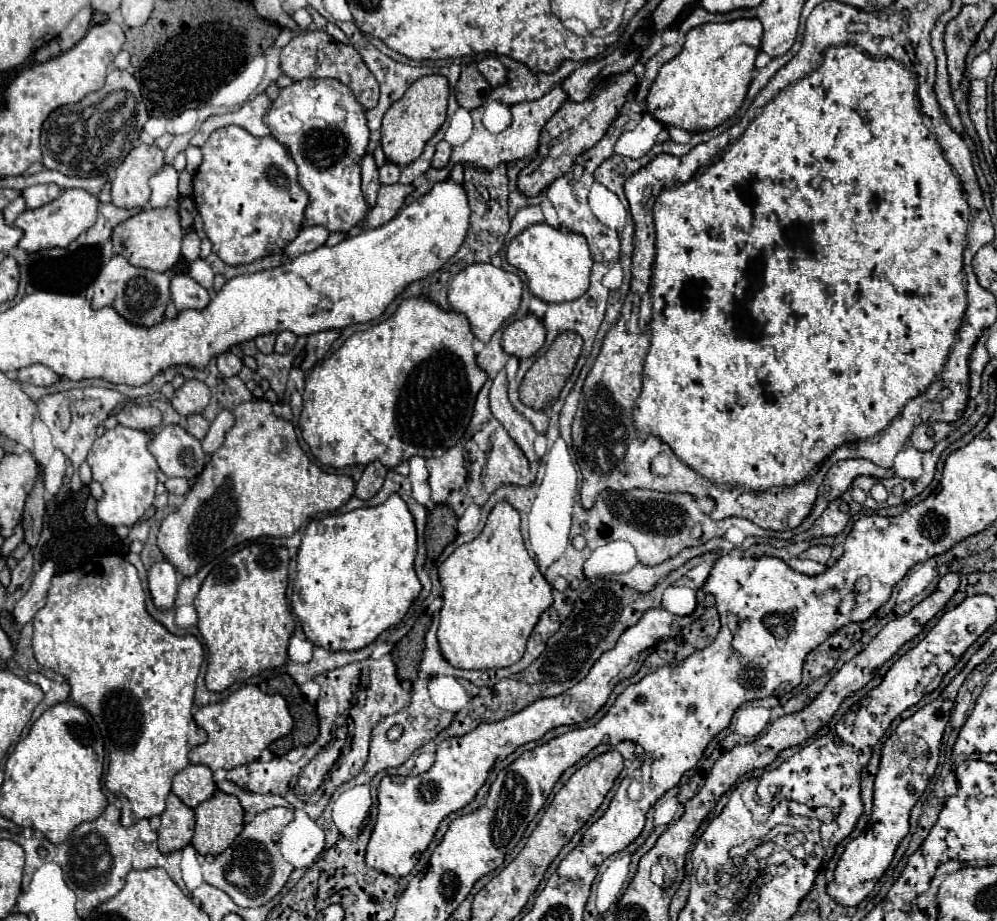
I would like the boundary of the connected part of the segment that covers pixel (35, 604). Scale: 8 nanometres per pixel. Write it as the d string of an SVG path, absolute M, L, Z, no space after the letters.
M53 561L43 563L43 567L35 573L29 591L17 601L17 605L13 609L13 617L15 617L19 627L23 627L27 621L31 621L33 615L45 605L47 589L49 589L53 575L55 575L55 563Z

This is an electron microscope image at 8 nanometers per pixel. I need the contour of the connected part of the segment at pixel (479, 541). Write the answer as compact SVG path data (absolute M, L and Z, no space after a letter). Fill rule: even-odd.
M501 501L491 509L483 531L473 541L459 545L439 565L439 579L443 585L443 607L437 639L443 657L459 669L497 669L517 663L523 657L527 637L533 631L539 615L553 603L551 585L523 545L519 513L507 501Z

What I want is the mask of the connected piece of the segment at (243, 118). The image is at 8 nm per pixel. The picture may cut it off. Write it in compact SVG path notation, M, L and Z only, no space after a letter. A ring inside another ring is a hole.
M259 93L259 95L255 95L255 99L247 101L245 105L241 105L233 113L211 115L209 119L203 121L203 127L195 133L195 137L191 139L191 143L197 145L197 147L201 147L215 129L221 129L221 127L227 127L227 125L239 125L239 127L247 129L251 135L269 135L271 131L263 123L263 115L267 113L269 105L271 105L271 101L267 99L267 95Z

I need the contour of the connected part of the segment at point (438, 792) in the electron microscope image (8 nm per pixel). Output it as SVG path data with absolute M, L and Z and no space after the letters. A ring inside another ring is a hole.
M649 609L633 627L623 631L615 647L605 651L595 661L587 677L573 685L569 691L557 697L541 697L511 717L493 723L481 723L461 737L441 741L433 767L419 777L383 777L377 793L377 823L365 851L365 863L393 877L409 875L421 853L431 843L441 819L473 801L495 761L503 761L517 747L541 739L553 727L577 725L585 719L591 719L599 711L599 707L605 705L605 699L609 699L615 683L621 681L617 677L623 675L623 669L627 669L643 649L649 649L649 645L657 645L659 641L665 641L669 637L673 619L675 617L665 609Z

